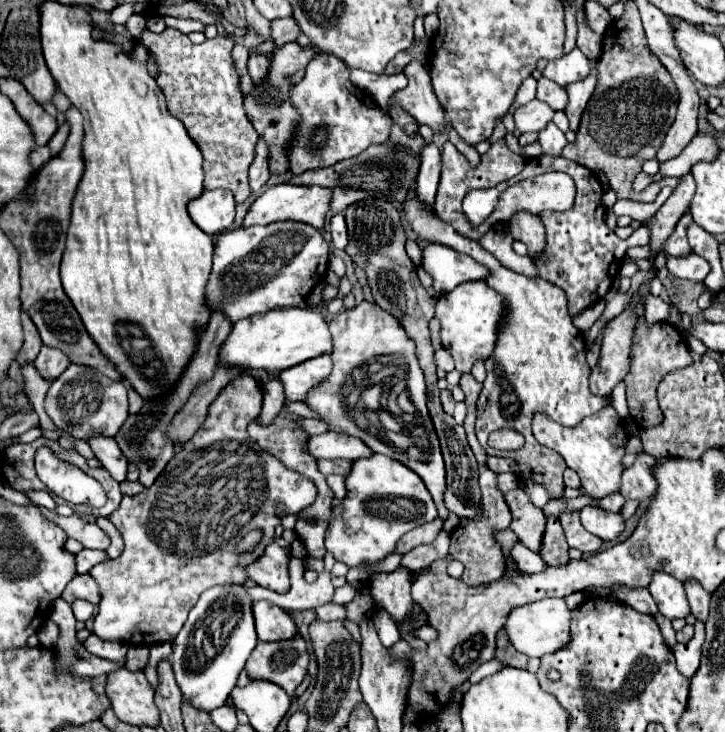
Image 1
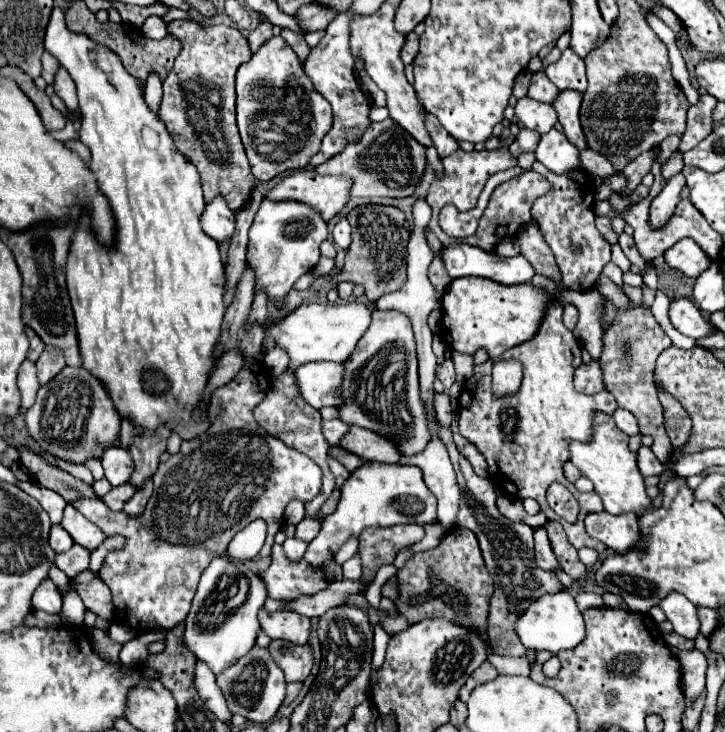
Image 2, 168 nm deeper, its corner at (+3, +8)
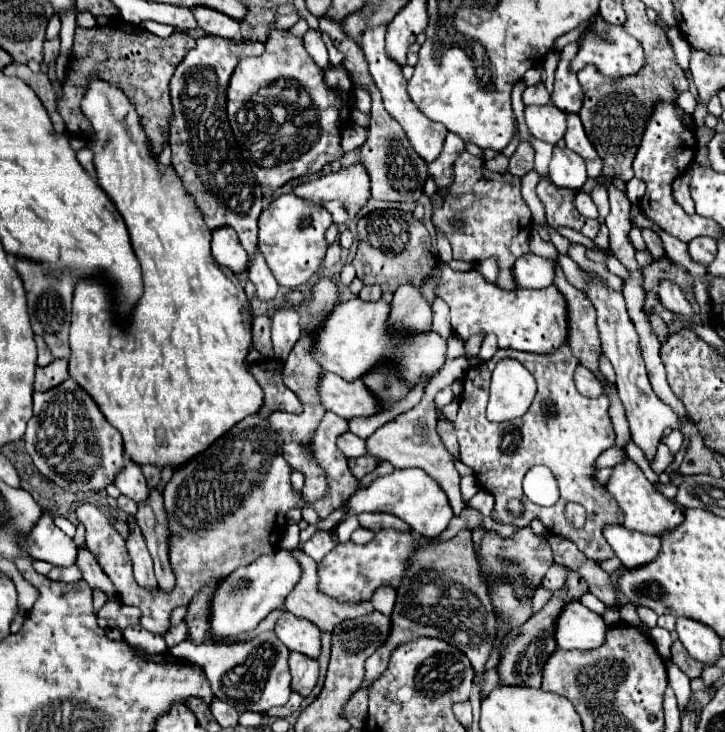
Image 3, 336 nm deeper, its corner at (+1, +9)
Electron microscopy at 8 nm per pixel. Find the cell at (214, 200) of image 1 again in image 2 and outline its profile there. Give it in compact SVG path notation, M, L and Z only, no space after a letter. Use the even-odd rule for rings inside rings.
M220 196L214 198L210 204L206 204L200 222L202 222L202 230L218 244L230 240L234 234L234 212L230 212L224 198Z

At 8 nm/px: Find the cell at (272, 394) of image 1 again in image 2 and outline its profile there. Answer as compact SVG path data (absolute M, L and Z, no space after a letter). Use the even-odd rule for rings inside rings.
M270 348L268 352L266 352L266 356L264 356L264 362L266 362L266 366L272 370L272 374L274 376L280 376L284 370L288 370L288 354L284 352L284 348Z

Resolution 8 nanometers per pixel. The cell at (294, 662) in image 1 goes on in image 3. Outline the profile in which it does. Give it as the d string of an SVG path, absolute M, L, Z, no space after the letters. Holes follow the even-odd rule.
M290 651L288 665L292 671L292 689L298 691L302 697L310 695L310 691L316 685L318 679L318 661L312 657L306 657L302 653Z

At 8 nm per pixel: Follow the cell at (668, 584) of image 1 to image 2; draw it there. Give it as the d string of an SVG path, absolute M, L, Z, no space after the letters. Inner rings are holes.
M670 592L662 602L660 608L664 610L666 618L672 622L674 632L688 638L688 640L696 640L698 632L700 632L700 622L698 622L698 610L694 608L694 604L678 594L678 592Z

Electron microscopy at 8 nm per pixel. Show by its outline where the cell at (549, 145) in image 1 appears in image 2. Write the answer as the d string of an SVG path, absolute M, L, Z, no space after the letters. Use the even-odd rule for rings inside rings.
M550 130L540 138L538 150L536 150L538 162L542 162L552 172L572 172L580 168L580 152L574 144L568 142L568 138L558 132Z

